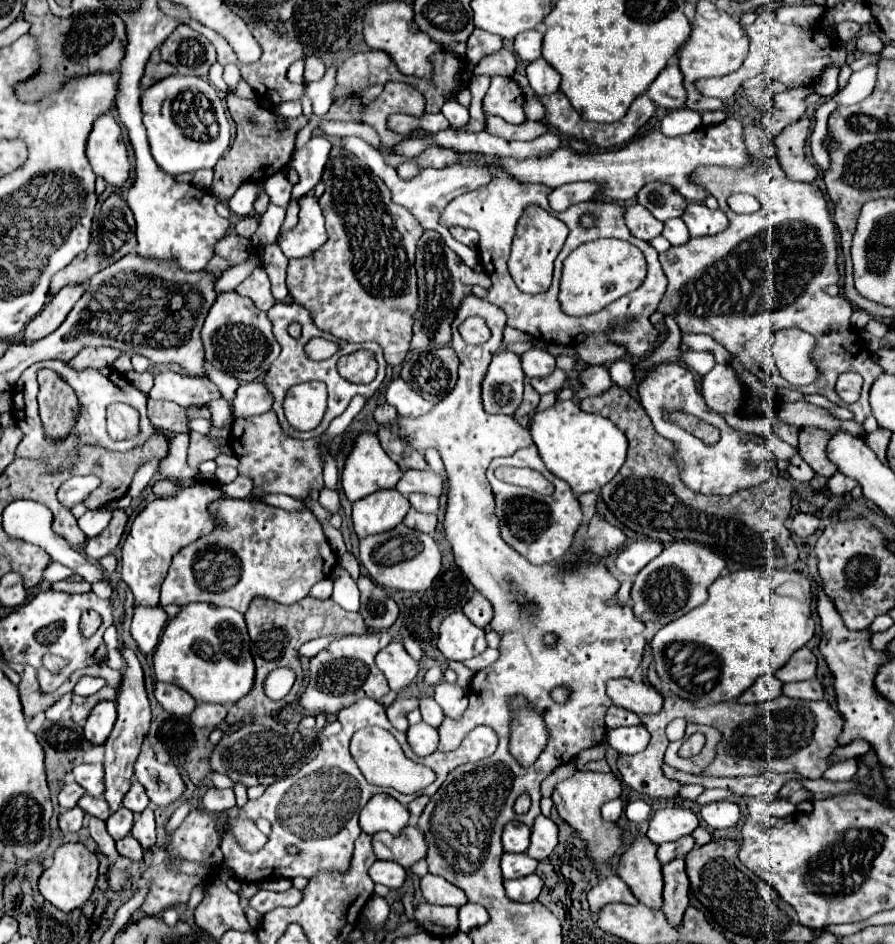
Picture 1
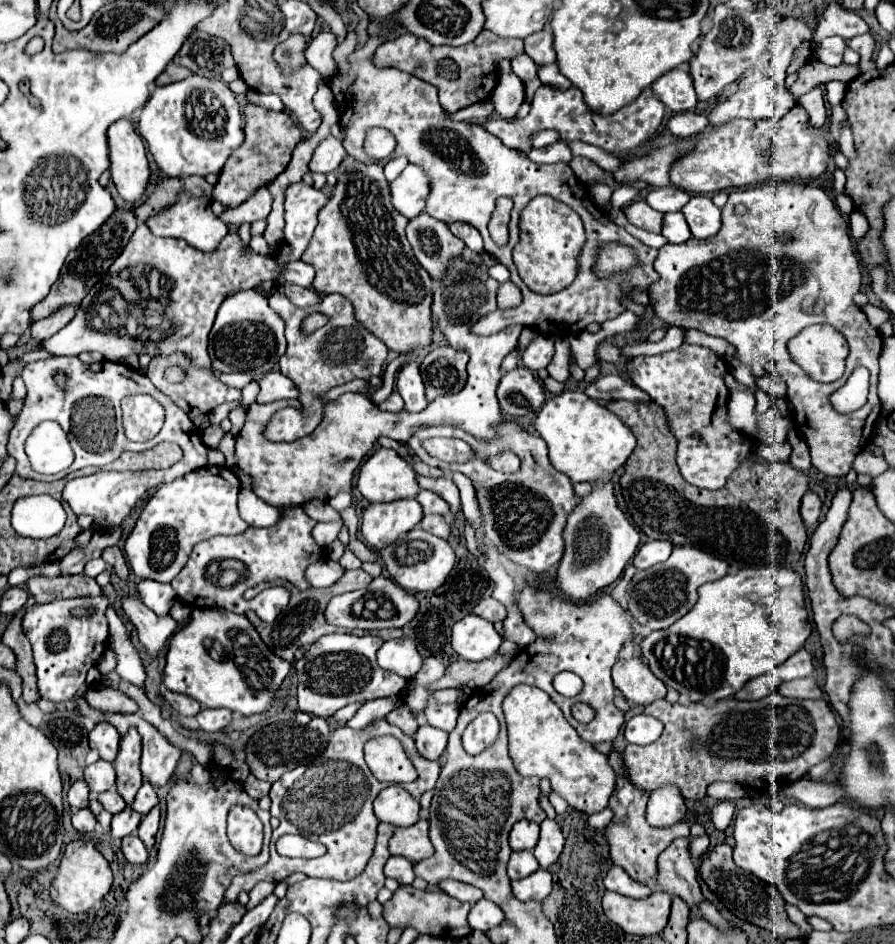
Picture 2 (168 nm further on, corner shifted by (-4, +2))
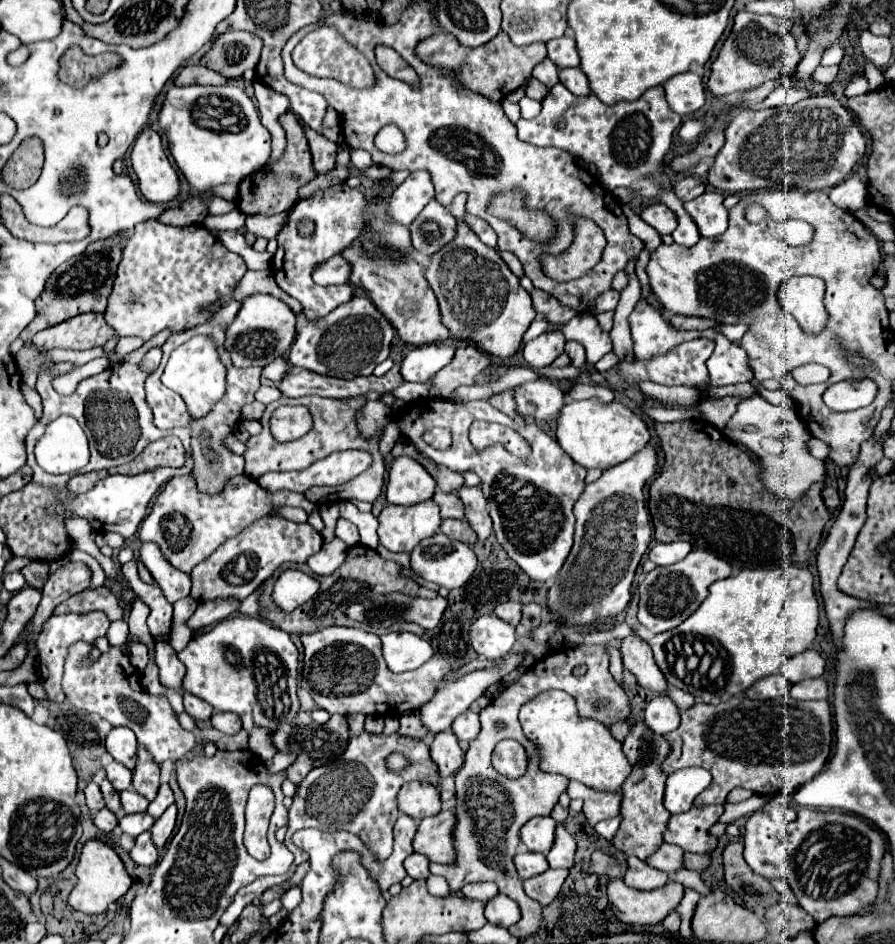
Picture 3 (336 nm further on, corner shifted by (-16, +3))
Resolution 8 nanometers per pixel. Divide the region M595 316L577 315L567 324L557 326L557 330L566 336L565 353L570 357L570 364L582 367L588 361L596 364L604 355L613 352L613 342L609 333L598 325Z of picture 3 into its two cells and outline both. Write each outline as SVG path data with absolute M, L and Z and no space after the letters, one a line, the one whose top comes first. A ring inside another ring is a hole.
M577 315L567 324L557 326L557 330L564 333L566 340L578 341L584 346L586 361L590 365L596 364L604 355L613 352L613 342L609 333L598 325L595 316Z
M567 340L565 353L570 357L569 365L580 368L587 362L584 346L578 341Z

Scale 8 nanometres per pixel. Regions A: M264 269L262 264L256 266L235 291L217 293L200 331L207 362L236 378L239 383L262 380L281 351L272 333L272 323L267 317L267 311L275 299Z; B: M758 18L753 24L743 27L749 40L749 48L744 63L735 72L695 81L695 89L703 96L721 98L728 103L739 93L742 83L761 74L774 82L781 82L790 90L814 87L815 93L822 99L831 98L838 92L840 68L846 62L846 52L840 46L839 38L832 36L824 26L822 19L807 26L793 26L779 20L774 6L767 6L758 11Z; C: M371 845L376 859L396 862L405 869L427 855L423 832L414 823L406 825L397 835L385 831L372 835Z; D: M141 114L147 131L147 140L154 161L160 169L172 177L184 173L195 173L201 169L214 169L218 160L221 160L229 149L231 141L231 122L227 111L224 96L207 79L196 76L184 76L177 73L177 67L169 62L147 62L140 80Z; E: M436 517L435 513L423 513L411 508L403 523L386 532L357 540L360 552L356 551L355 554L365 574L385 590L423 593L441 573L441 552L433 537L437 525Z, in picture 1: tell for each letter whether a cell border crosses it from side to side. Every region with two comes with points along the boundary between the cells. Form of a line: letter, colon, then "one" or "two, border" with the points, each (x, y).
A: two, border (235, 292), (246, 296), (256, 307), (266, 312)
B: two, border (839, 68), (830, 65), (815, 80), (812, 84), (813, 86)
C: one
D: two, border (176, 73), (174, 72), (163, 77), (142, 91)
E: two, border (403, 524), (418, 529), (432, 535)

